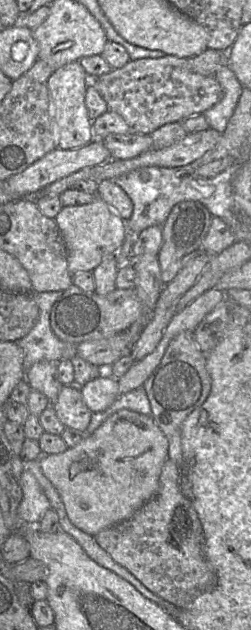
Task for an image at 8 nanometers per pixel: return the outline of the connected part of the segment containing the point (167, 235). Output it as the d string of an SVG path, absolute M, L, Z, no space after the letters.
M182 201L172 208L161 226L162 243L157 254L162 280L165 284L174 279L189 259L202 251L202 243L208 233L212 217L210 211L196 201Z

